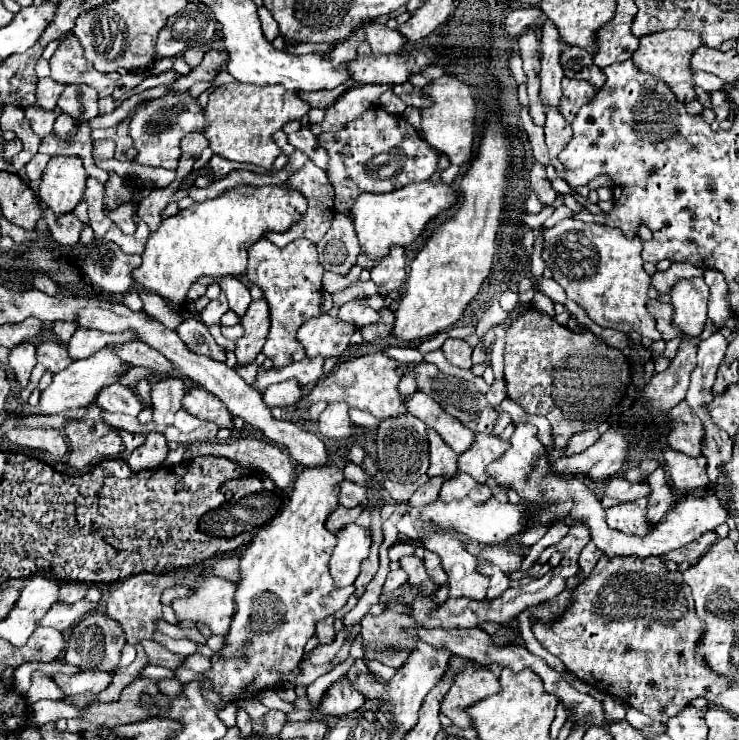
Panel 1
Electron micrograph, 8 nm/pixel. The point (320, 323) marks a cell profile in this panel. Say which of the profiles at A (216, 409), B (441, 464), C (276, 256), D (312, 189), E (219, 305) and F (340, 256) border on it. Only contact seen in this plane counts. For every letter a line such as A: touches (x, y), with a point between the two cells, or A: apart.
A: apart
B: apart
C: touches (299, 328)
D: apart
E: apart
F: apart

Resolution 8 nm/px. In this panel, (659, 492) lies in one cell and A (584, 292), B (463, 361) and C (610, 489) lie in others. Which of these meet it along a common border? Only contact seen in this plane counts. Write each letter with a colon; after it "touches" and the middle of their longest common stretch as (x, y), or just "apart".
A: apart
B: apart
C: touches (649, 489)

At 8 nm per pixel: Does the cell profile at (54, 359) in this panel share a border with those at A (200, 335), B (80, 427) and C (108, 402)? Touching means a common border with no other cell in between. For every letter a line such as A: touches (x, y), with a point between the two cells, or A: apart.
A: apart
B: apart
C: apart

